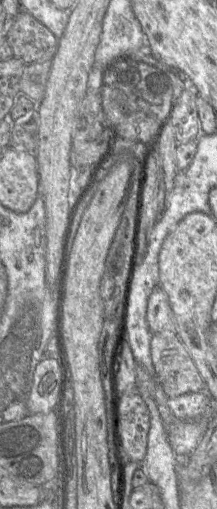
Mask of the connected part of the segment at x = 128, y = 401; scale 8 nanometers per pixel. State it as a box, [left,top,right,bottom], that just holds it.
[120,393,150,463]

